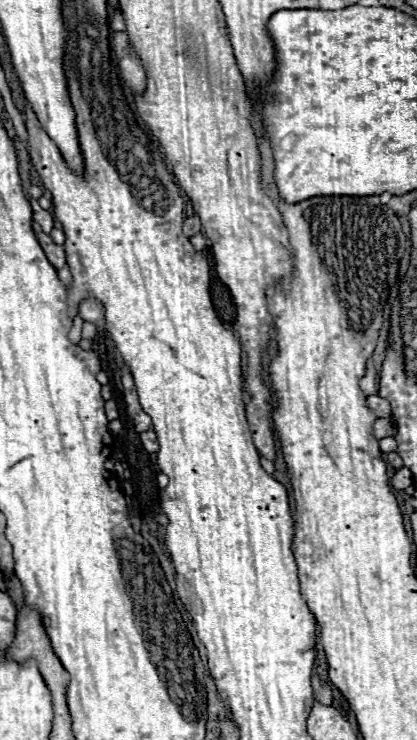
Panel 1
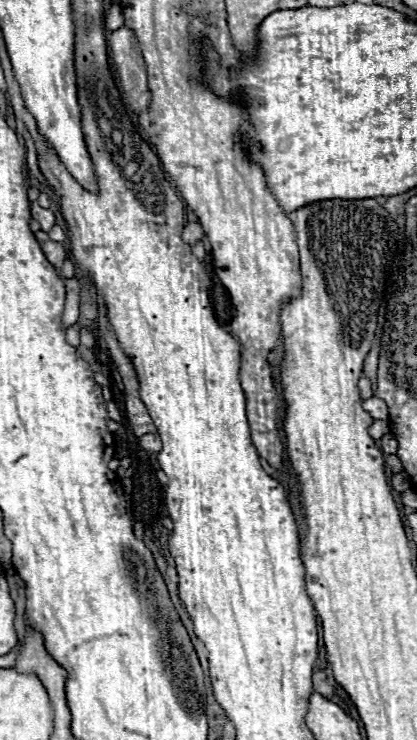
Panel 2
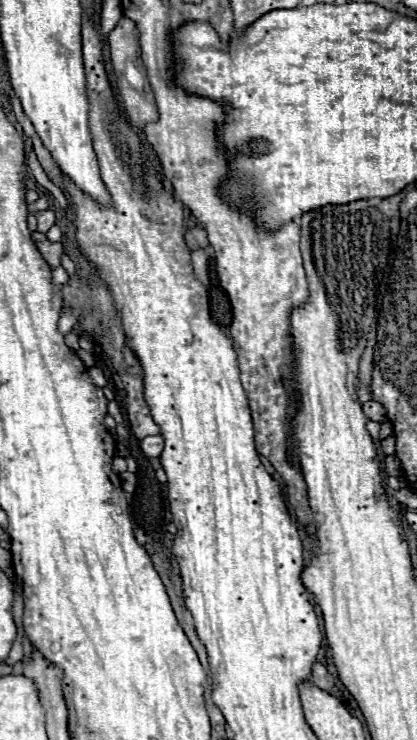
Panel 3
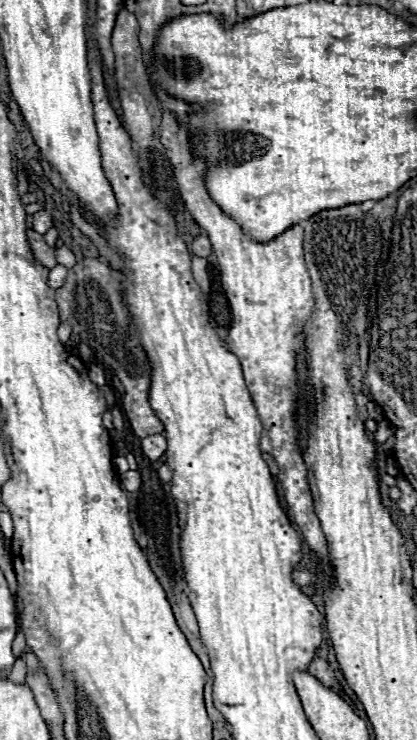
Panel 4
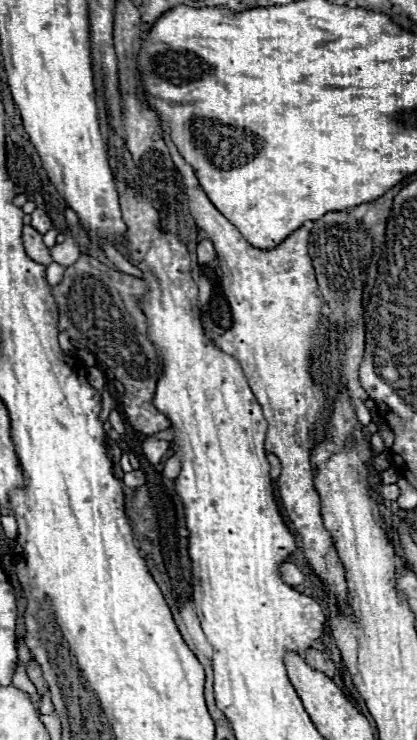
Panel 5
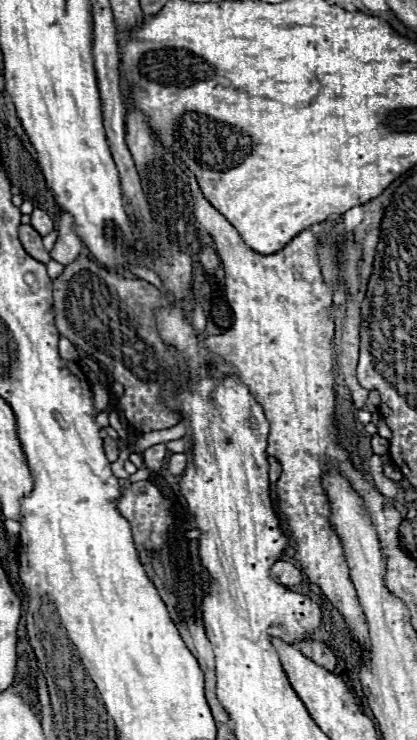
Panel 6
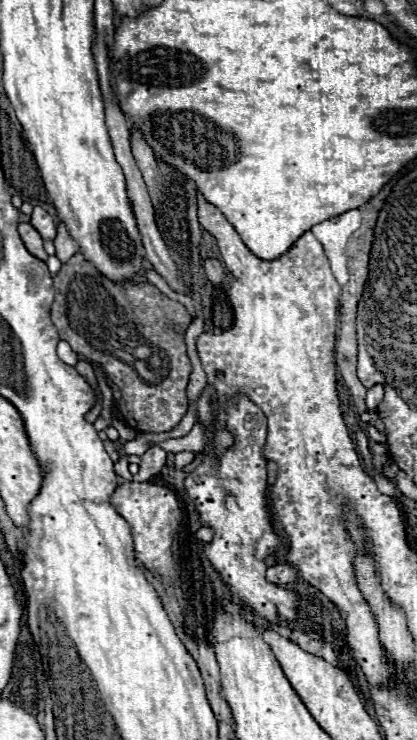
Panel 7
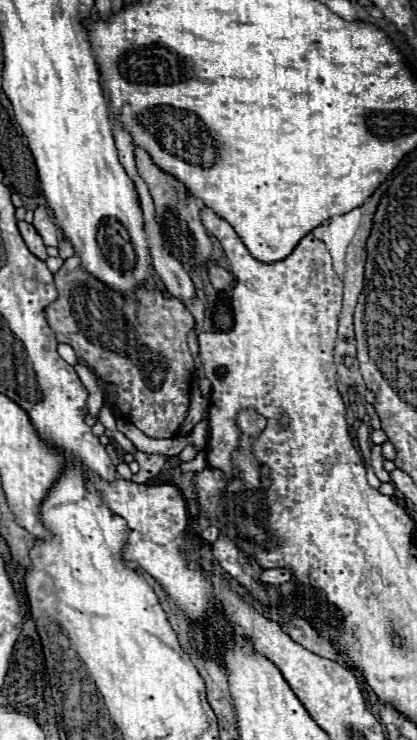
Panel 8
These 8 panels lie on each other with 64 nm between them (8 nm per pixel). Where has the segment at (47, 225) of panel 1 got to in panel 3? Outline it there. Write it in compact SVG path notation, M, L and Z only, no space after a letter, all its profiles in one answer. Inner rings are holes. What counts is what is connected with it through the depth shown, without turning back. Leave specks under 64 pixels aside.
M50 210L36 212L36 218L38 218L38 232L42 232L42 234L46 234L54 226L54 212L50 212Z

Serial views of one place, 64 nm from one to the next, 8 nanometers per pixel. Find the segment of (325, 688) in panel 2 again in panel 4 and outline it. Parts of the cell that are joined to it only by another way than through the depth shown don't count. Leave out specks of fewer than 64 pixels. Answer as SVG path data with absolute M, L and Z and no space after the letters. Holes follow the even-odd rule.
M314 656L312 662L308 664L308 672L316 678L320 678L320 682L324 682L326 686L332 686L334 684L334 670L330 668L330 662L324 660L324 658L318 658Z

